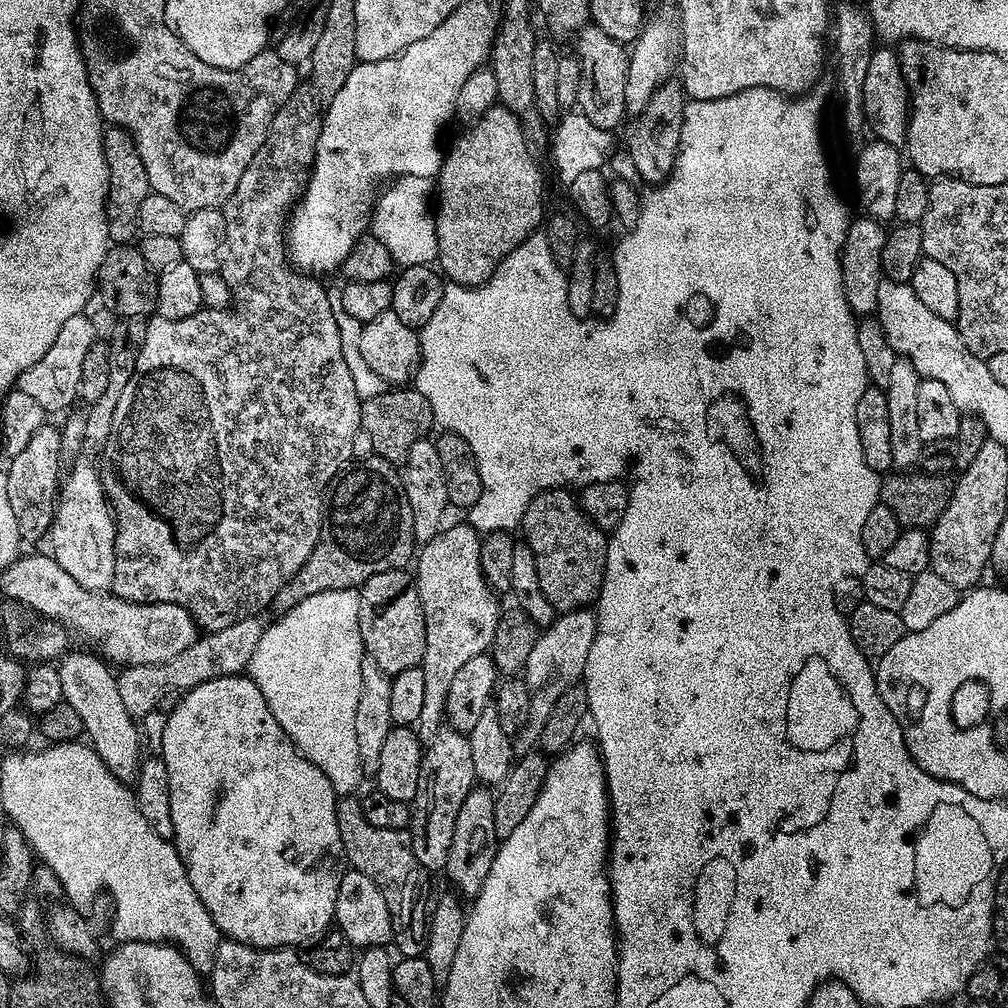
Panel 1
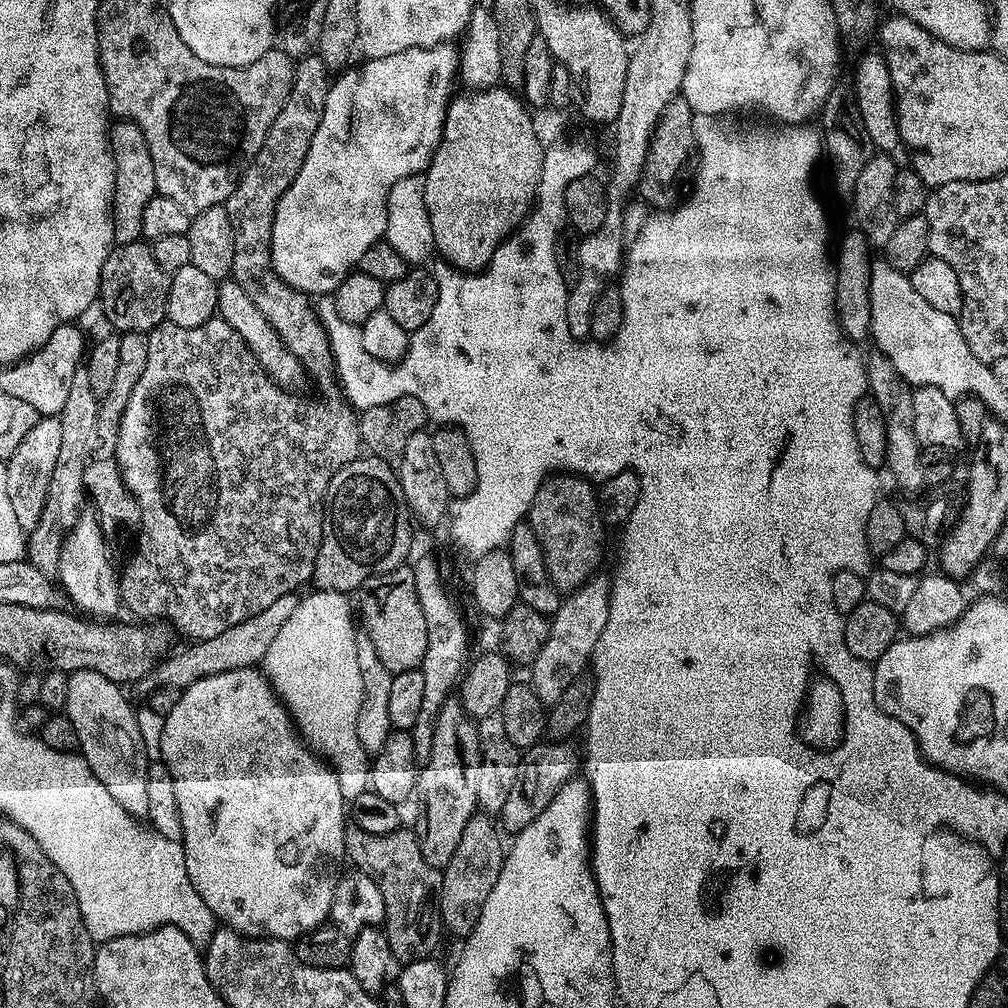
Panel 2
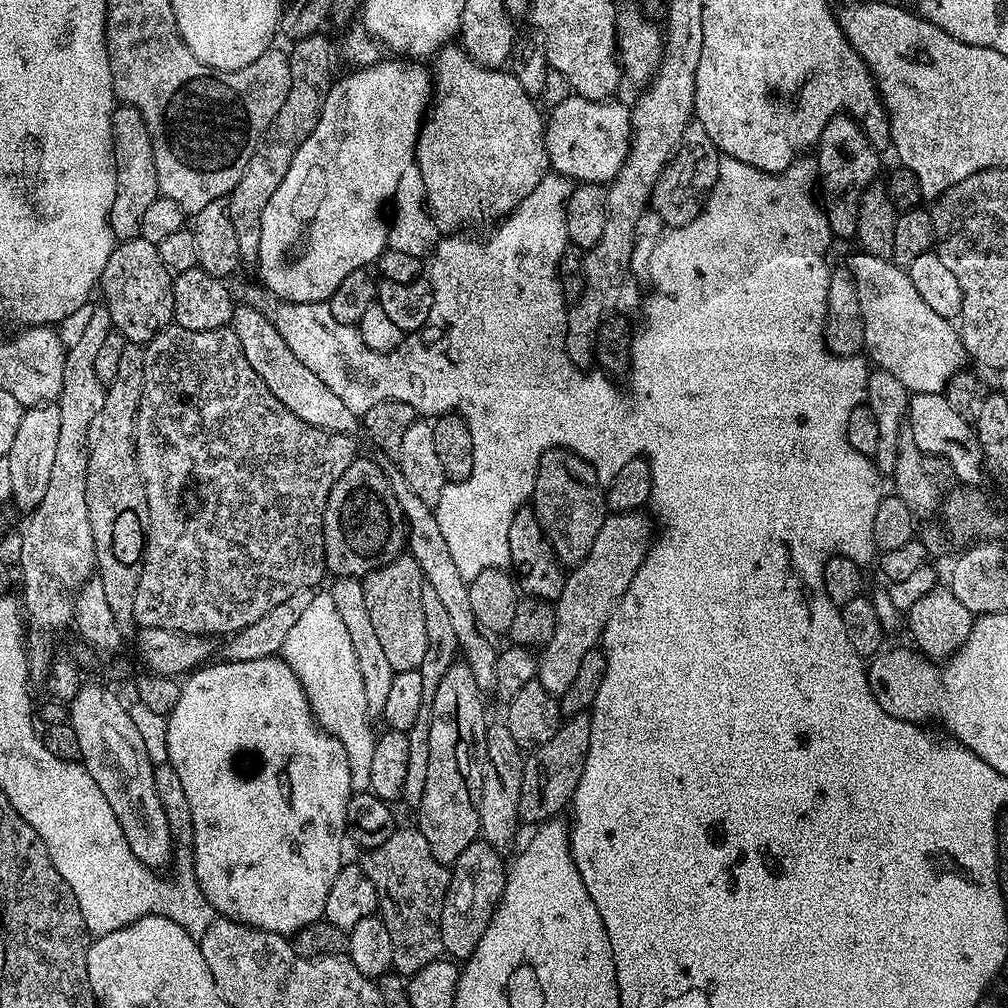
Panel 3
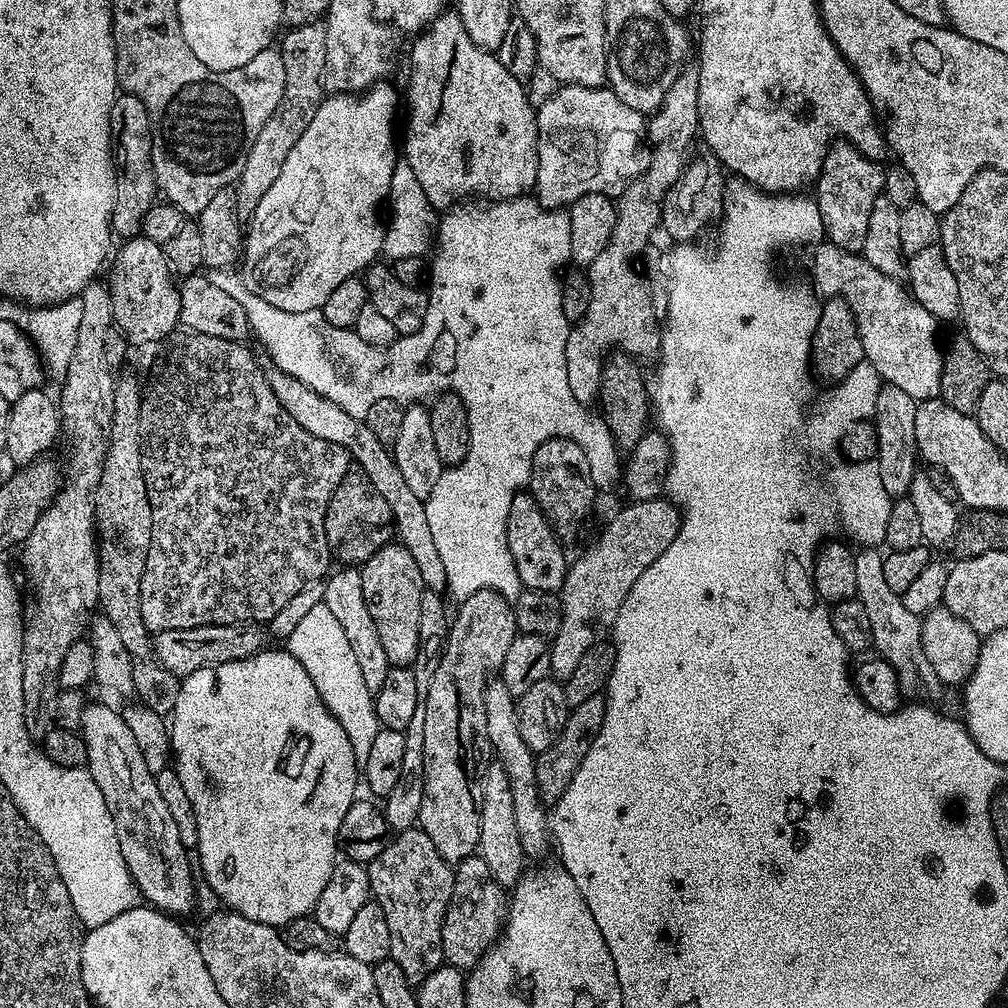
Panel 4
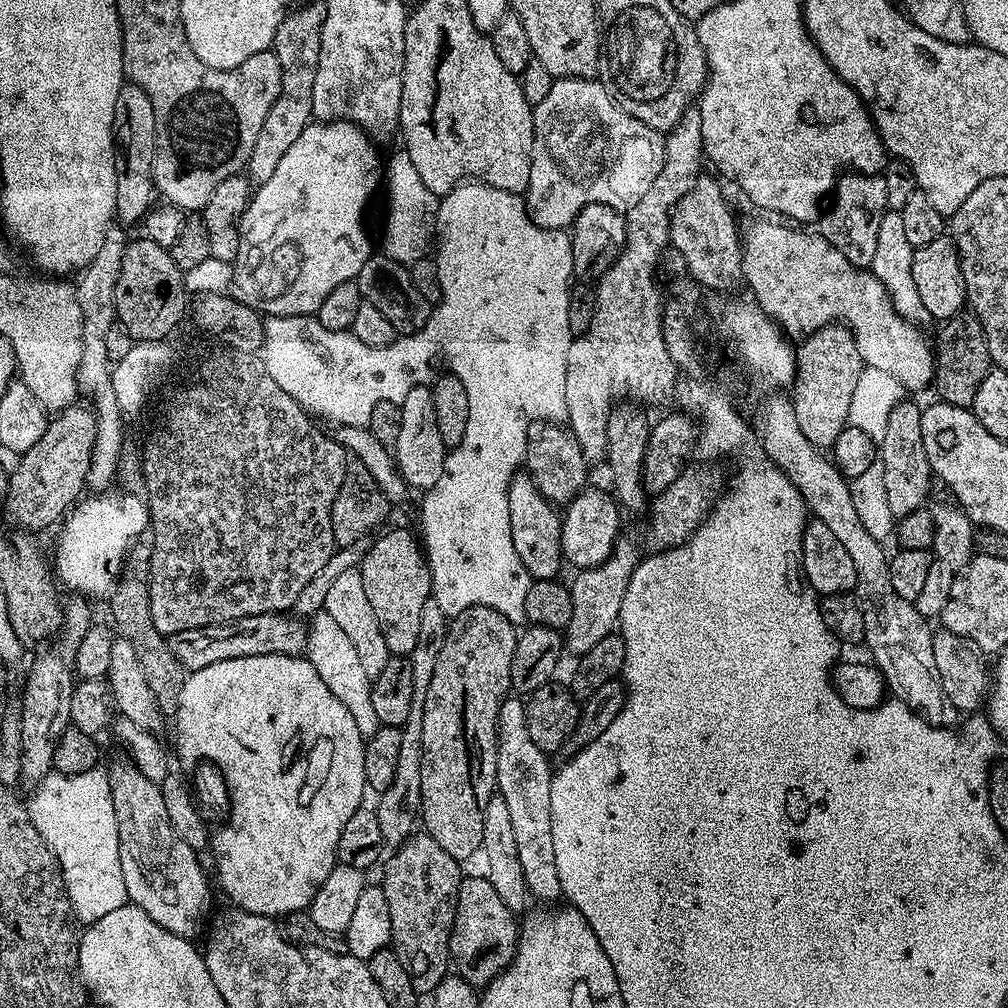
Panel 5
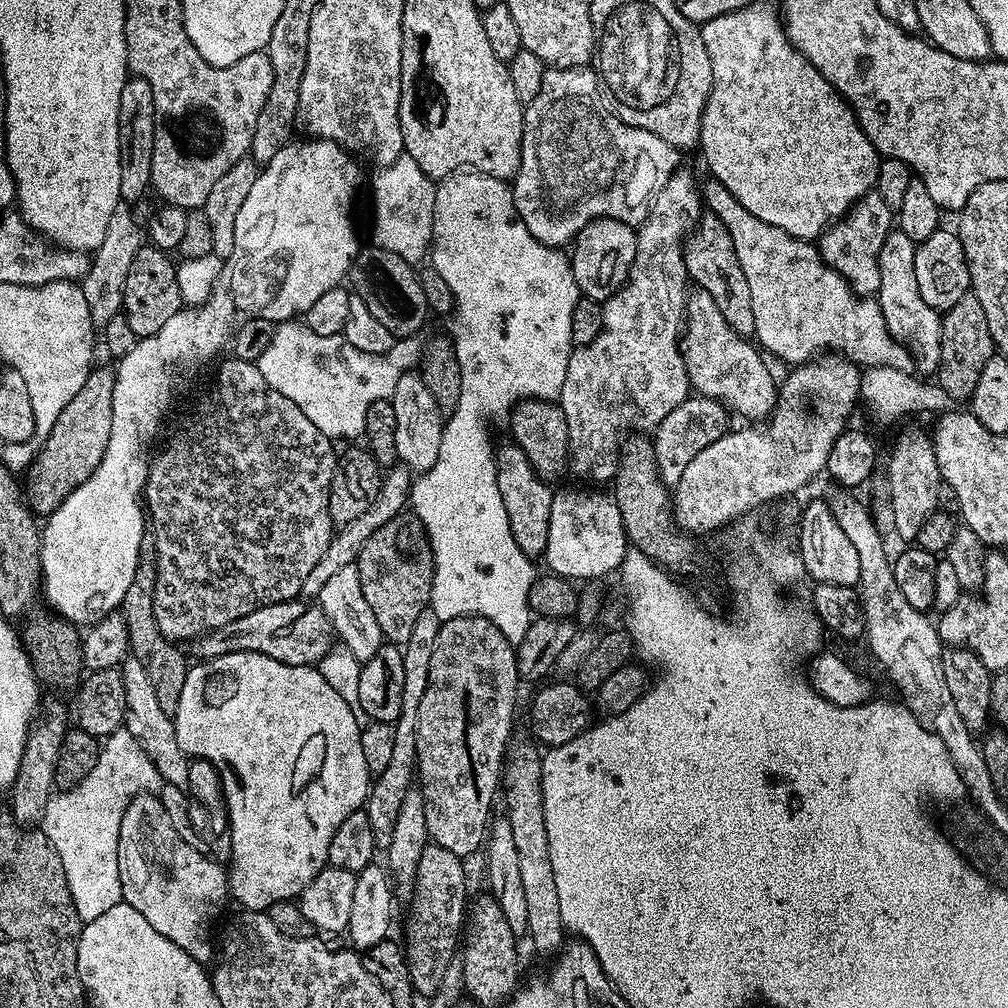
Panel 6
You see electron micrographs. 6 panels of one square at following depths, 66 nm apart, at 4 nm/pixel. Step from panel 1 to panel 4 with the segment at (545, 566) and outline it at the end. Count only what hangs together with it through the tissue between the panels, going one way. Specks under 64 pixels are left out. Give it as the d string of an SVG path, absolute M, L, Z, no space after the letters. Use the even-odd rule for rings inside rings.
M559 436L542 442L534 454L532 476L528 479L528 488L532 497L539 502L544 516L552 523L552 529L561 541L569 542L580 532L584 519L592 512L596 504L598 489L592 477L592 467L578 442L570 442Z

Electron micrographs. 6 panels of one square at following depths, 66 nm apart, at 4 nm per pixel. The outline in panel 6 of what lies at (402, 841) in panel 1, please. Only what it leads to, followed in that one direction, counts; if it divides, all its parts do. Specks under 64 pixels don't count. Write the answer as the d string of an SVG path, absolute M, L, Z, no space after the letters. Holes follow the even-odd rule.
M431 842L424 845L422 856L418 858L418 870L410 884L412 890L412 905L408 908L408 921L404 924L404 932L408 937L402 940L404 957L408 960L410 982L413 989L428 988L434 990L442 986L442 978L446 970L458 956L458 941L462 936L462 929L466 924L466 913L470 907L468 896L468 876L464 873L465 861L459 856L450 854L450 850L442 850L442 846Z

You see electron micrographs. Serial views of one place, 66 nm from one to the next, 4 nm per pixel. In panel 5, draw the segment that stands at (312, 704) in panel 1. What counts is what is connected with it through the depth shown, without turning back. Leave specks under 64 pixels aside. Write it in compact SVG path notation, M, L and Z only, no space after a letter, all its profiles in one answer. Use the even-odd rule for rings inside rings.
M326 611L318 612L311 617L308 624L308 647L306 649L306 659L318 670L318 678L330 686L330 694L354 714L354 722L358 722L358 730L366 738L372 736L382 726L378 722L378 714L374 714L374 702L370 702L372 686L366 670L362 670L362 661L358 659L358 653L350 643L350 638L346 638L346 633L334 618Z

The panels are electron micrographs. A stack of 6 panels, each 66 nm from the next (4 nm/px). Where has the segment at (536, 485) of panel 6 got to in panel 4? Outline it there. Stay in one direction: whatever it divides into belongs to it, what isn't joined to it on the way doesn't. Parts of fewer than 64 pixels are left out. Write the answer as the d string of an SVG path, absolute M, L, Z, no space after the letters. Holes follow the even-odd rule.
M521 490L514 502L510 502L506 538L521 585L527 590L559 593L560 587L564 585L570 560L569 557L564 557L565 545L552 529L552 523L545 518L544 511L532 497L531 491Z

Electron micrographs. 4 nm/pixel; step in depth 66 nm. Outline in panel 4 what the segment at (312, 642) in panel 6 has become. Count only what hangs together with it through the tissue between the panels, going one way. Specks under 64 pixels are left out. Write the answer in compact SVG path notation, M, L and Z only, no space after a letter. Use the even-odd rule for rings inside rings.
M259 623L251 624L211 624L210 626L190 626L178 630L162 630L155 633L156 657L170 674L181 678L194 674L194 670L209 668L215 664L225 664L235 660L245 660L256 652L265 651L264 632Z

